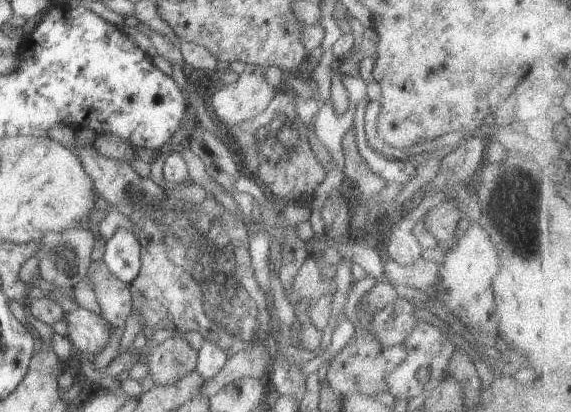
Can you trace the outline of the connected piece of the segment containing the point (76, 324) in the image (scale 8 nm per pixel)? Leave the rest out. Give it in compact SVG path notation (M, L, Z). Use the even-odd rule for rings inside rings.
M78 306L63 315L67 338L76 352L87 359L95 359L110 340L113 328L101 315Z

